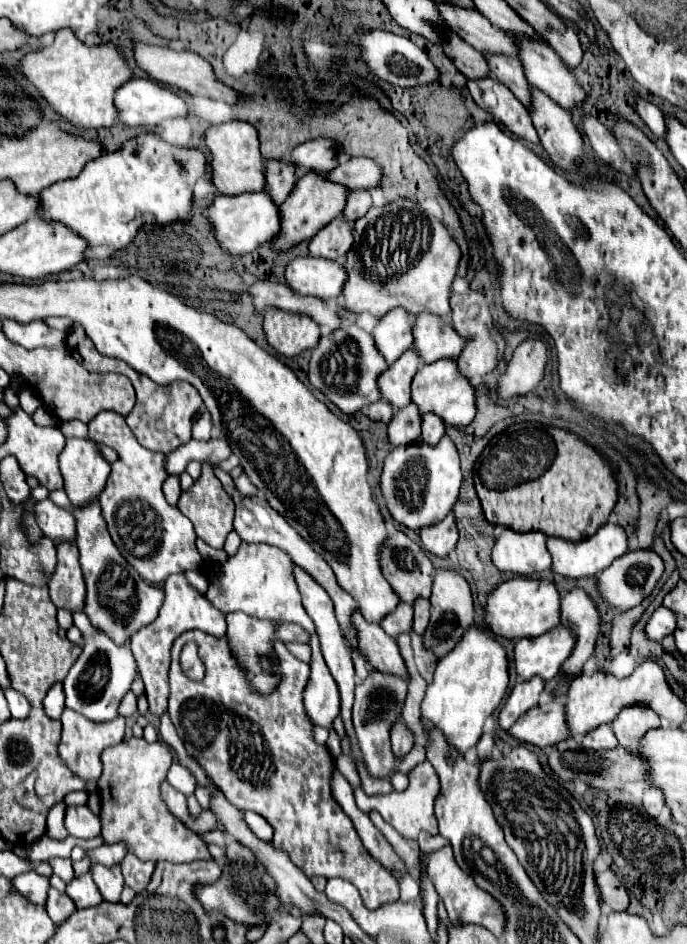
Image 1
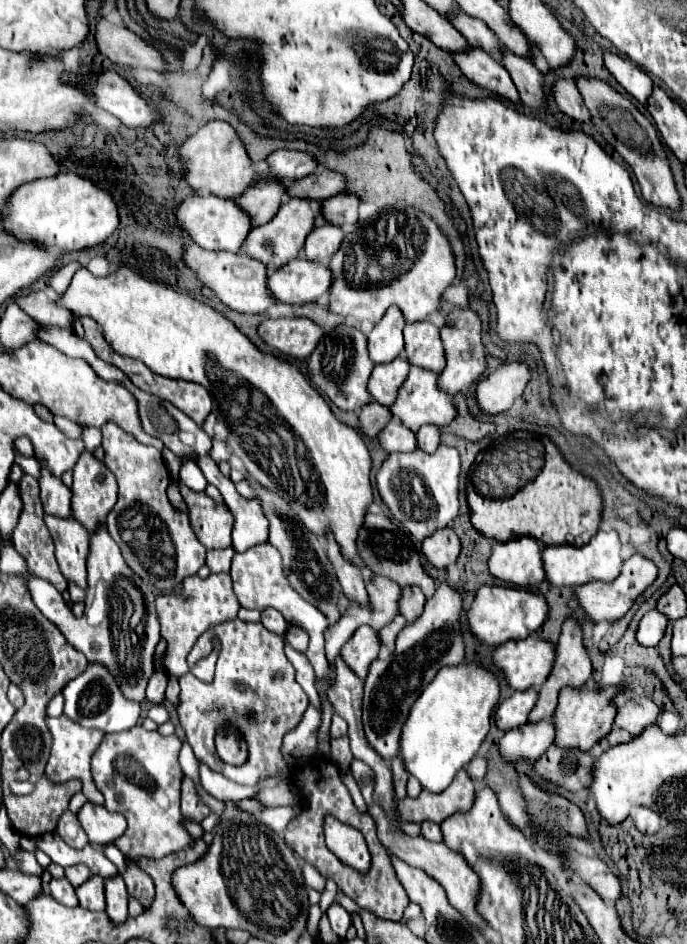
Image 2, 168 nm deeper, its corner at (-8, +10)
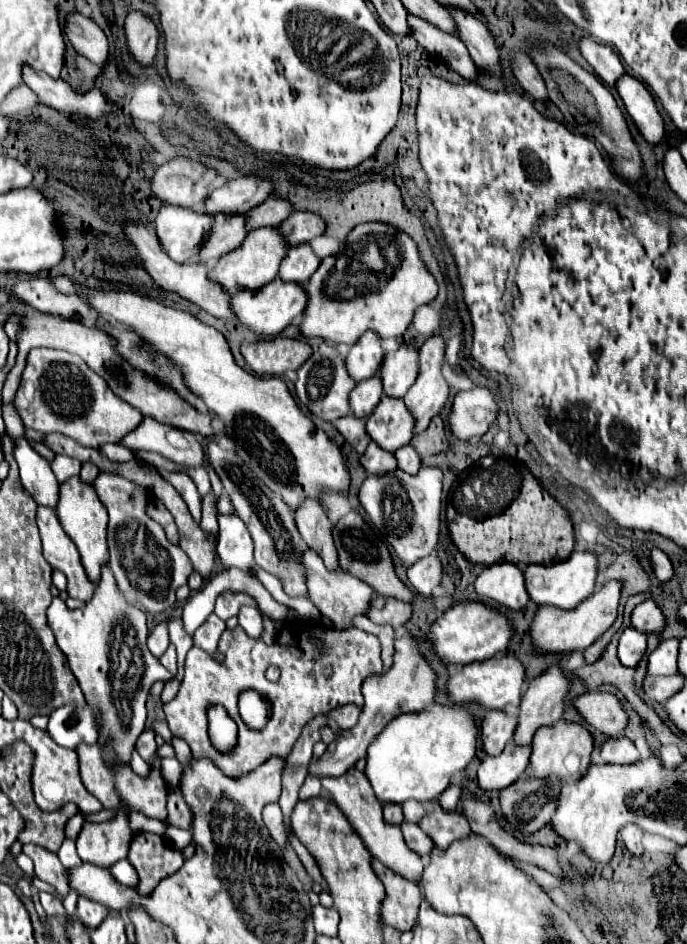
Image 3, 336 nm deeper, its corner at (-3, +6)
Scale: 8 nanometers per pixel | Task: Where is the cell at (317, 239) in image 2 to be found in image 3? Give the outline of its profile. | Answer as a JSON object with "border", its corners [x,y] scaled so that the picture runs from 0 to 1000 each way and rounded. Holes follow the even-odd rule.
{"border":[[[451,258],[422,261],[416,273],[410,275],[405,292],[416,299],[443,301],[457,290],[457,286],[463,286],[466,278],[469,278],[469,273],[460,271],[460,267],[454,265]]]}

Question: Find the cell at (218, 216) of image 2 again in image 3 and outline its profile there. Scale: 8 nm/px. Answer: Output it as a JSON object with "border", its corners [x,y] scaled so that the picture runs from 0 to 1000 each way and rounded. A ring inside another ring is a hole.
{"border":[[[236,218],[224,242],[253,278],[277,278],[288,271],[294,256],[306,250],[306,239],[311,229],[285,222],[271,222],[268,218]]]}

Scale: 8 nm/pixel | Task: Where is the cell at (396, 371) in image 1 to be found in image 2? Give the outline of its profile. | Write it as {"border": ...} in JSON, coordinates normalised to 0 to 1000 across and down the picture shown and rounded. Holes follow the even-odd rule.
{"border":[[[575,379],[566,386],[549,386],[534,407],[540,424],[557,430],[569,430],[569,426],[575,424],[575,413],[581,413],[581,409],[587,407],[595,390],[598,388],[592,388],[590,379]]]}

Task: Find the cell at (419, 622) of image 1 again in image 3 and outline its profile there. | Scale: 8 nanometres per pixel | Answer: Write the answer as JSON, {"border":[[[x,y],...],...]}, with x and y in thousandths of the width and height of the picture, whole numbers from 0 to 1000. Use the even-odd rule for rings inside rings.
{"border":[[[550,631],[541,636],[539,646],[536,646],[536,655],[550,659],[550,661],[568,661],[574,665],[591,661],[600,653],[600,640],[594,638],[579,638],[576,633],[562,633],[562,631]]]}

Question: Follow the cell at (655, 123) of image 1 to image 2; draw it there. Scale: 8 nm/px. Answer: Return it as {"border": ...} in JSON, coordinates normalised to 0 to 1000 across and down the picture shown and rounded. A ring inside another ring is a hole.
{"border":[[[878,55],[878,66],[881,66],[881,72],[895,81],[895,85],[918,102],[924,102],[933,110],[942,110],[951,85],[936,74],[930,74],[921,66],[916,66],[892,55]]]}

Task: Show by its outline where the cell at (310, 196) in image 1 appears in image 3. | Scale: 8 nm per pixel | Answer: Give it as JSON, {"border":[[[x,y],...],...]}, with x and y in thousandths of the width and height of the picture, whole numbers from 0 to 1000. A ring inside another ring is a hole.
{"border":[[[381,242],[381,244],[367,244],[358,254],[352,256],[352,261],[346,261],[344,265],[326,269],[317,280],[309,284],[306,294],[317,301],[323,301],[329,307],[373,307],[381,305],[384,301],[390,301],[393,297],[399,297],[405,292],[405,282],[410,280],[410,273],[416,271],[419,261],[416,256],[410,256],[410,252],[405,252],[405,242]]]}

